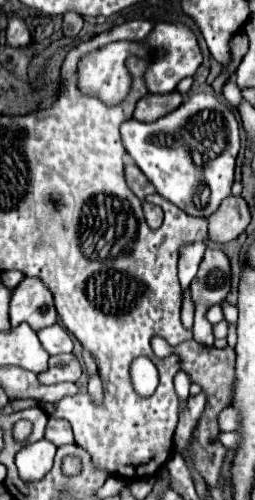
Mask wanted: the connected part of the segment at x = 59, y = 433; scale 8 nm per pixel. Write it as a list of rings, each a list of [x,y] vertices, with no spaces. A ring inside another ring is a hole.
[[[50,418],[48,424],[46,424],[46,432],[44,432],[44,438],[50,440],[52,444],[56,446],[62,446],[62,444],[70,444],[74,442],[74,436],[72,436],[72,428],[66,420],[60,420],[60,418]]]

